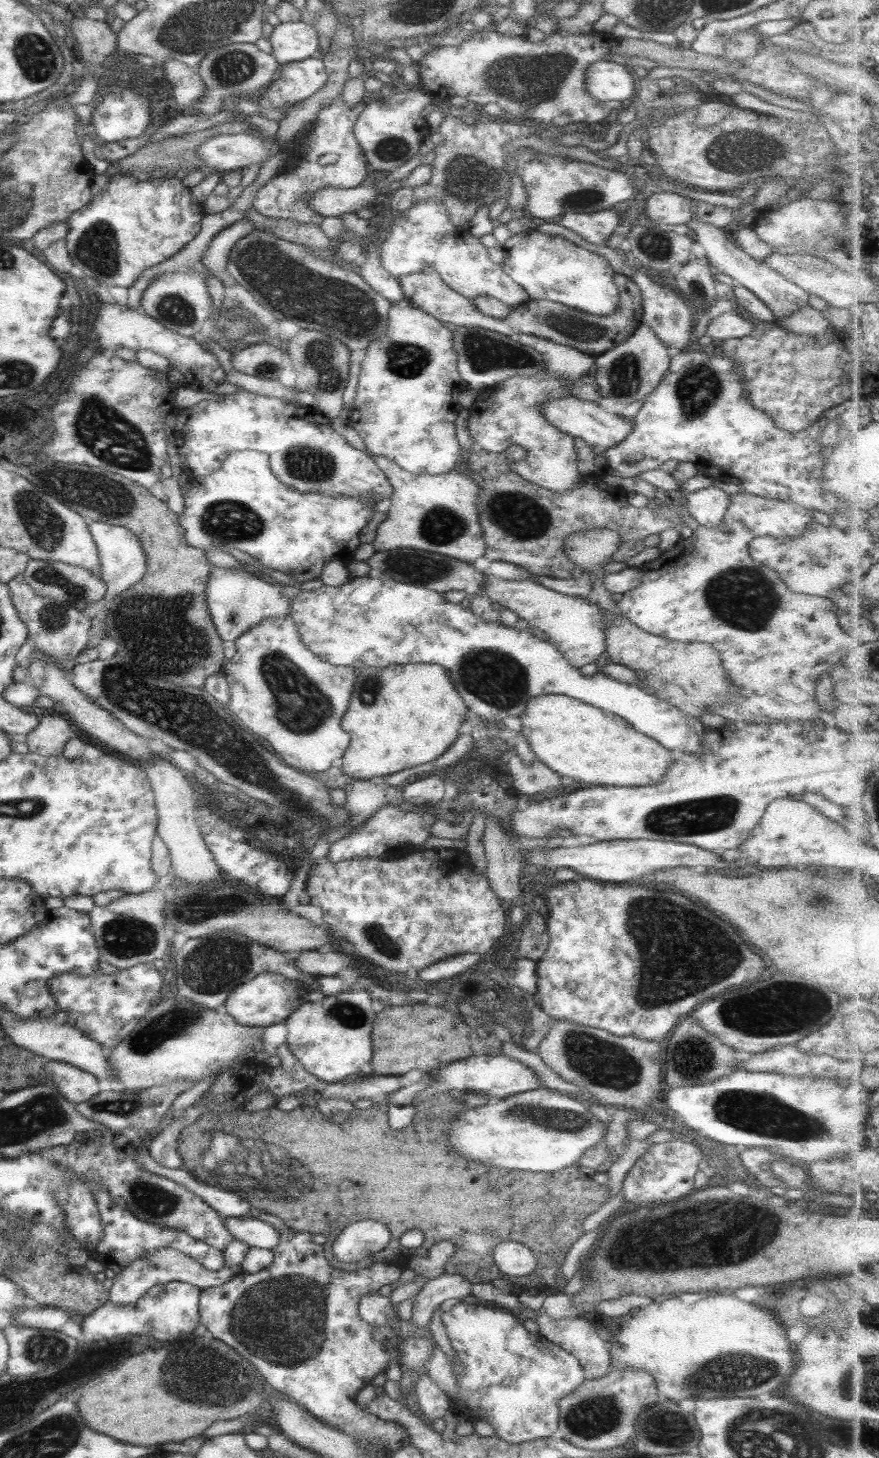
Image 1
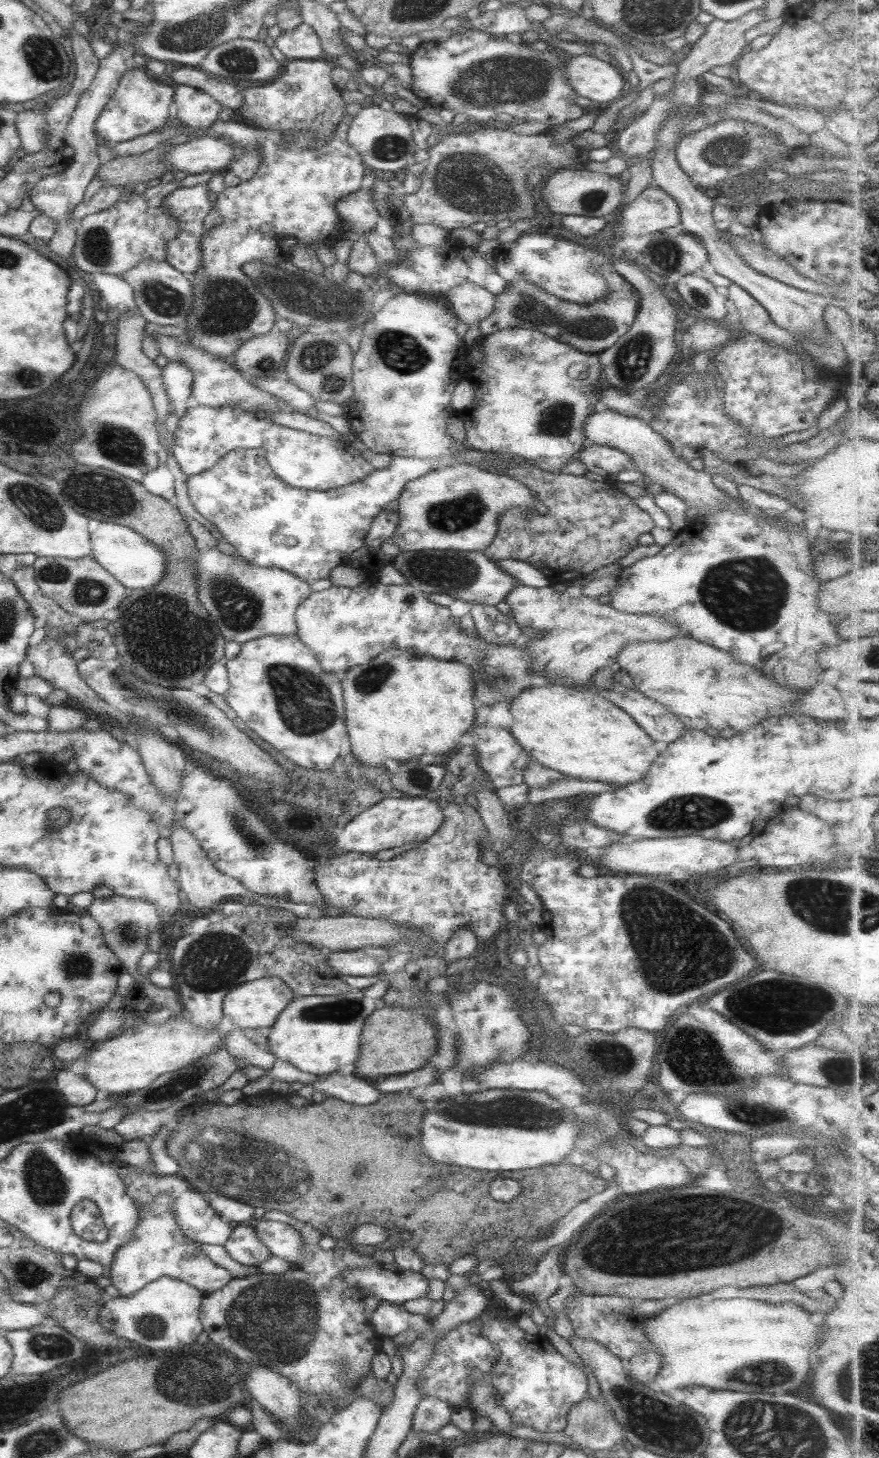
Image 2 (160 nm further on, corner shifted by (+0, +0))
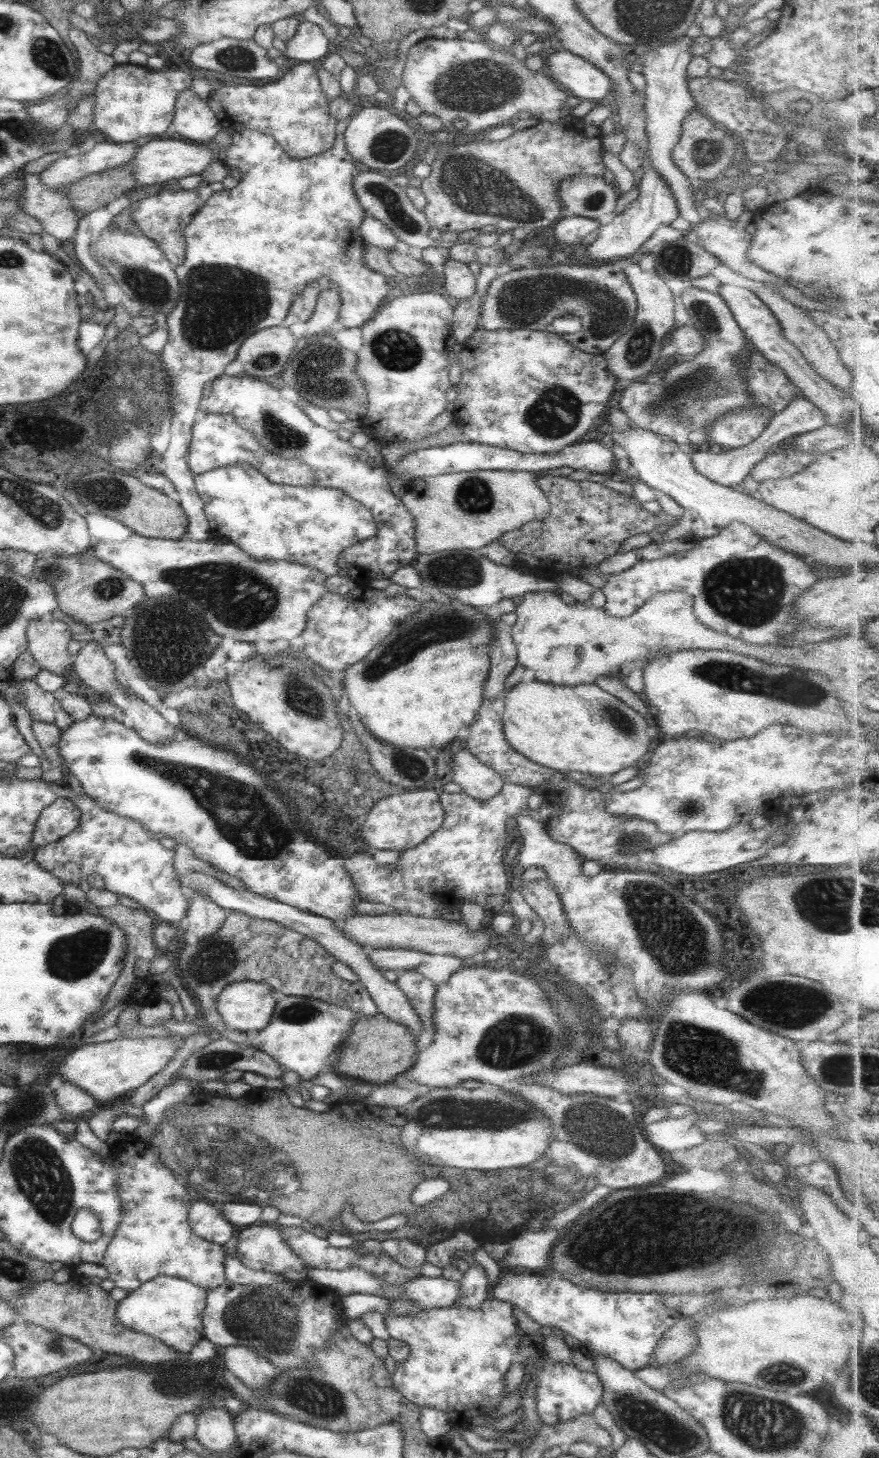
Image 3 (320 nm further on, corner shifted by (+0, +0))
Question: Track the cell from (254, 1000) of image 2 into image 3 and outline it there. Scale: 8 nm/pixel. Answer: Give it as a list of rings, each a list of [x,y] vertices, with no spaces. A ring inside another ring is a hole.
[[[233,982],[216,996],[215,1008],[225,1027],[253,1034],[269,1022],[277,995],[264,983]]]

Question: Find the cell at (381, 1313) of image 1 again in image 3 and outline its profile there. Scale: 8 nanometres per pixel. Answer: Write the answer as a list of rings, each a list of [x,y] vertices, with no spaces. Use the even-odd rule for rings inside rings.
[[[492,1298],[485,1299],[475,1308],[451,1305],[449,1308],[421,1310],[414,1305],[409,1314],[384,1315],[388,1336],[401,1341],[408,1348],[407,1358],[390,1374],[393,1389],[405,1401],[417,1407],[443,1411],[449,1419],[449,1426],[468,1428],[471,1419],[475,1417],[491,1417],[495,1413],[495,1407],[505,1396],[503,1376],[518,1357],[518,1345],[524,1336],[523,1331],[517,1328],[511,1307],[508,1302]]]

